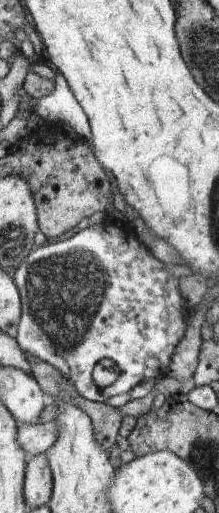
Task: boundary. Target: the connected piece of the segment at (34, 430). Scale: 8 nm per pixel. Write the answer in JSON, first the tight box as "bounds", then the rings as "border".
{"bounds":[17,421,59,461],"border":[[[56,421],[45,424],[19,424],[17,439],[26,451],[29,461],[41,454],[46,454],[55,445],[59,433]]]}

